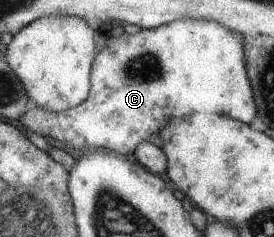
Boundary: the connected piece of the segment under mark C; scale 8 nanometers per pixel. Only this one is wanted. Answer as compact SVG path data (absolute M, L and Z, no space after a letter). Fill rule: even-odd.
M203 19L176 20L157 28L141 28L135 35L106 35L102 38L98 58L94 59L90 95L85 102L55 113L29 106L18 120L42 137L53 138L73 148L100 146L119 154L132 154L140 142L149 142L151 135L156 135L166 123L167 113L170 114L174 109L188 113L225 115L248 125L258 111L255 111L254 93L247 75L243 43L244 36L241 33Z

